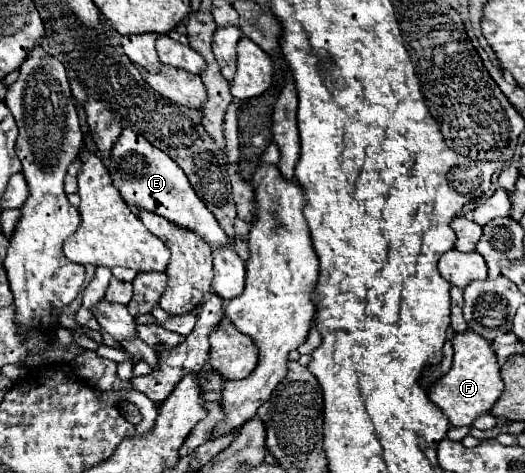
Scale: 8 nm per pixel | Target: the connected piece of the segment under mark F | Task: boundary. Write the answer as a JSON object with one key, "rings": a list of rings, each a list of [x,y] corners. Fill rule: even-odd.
{"rings":[[[472,331],[456,333],[452,337],[452,345],[454,345],[452,367],[444,377],[432,383],[428,395],[440,409],[444,409],[452,427],[464,425],[470,427],[476,417],[492,409],[492,405],[496,403],[496,399],[504,389],[504,383],[500,377],[500,367],[496,363],[496,353],[492,351],[490,343],[484,337],[474,335]]]}

